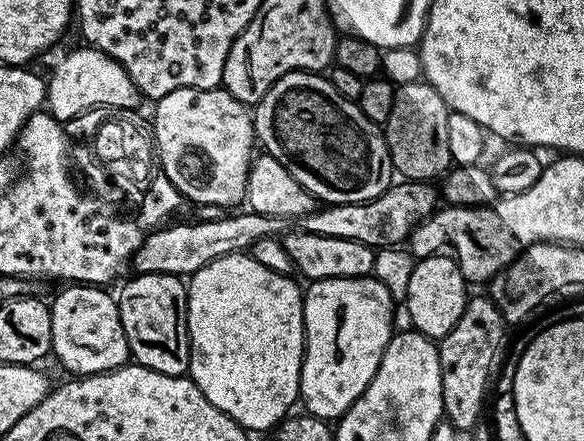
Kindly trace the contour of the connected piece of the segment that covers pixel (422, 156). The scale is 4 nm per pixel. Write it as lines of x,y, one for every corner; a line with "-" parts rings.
419,82
397,85
392,114
384,125
384,135
390,151
390,163
399,177
410,182
430,182
435,179
433,176
441,177
451,167
448,150
450,113
444,98
436,94
431,84

